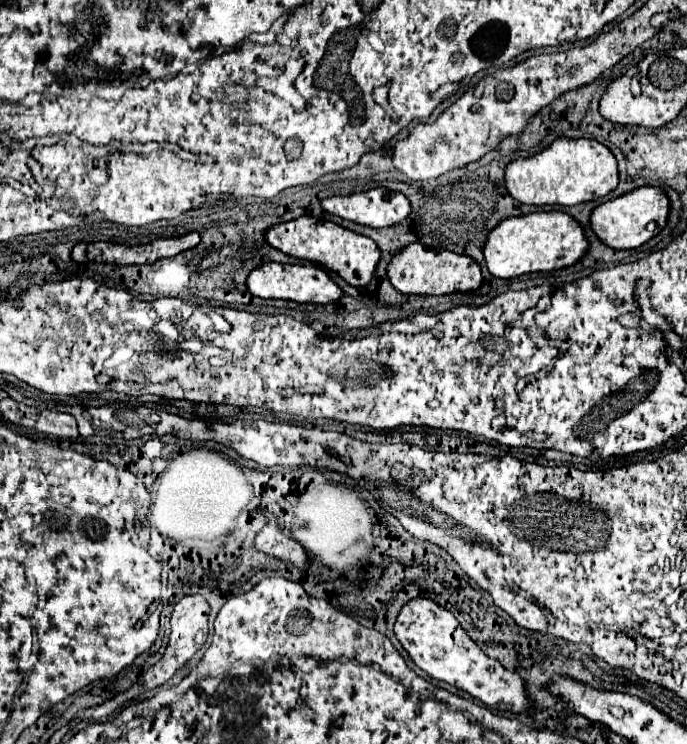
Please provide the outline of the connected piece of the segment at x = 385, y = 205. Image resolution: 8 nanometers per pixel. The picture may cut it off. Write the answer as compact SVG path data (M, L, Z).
M375 187L347 197L333 195L323 199L321 207L331 215L339 215L347 221L361 223L367 227L395 225L403 221L411 211L411 205L405 195L389 191L385 187Z

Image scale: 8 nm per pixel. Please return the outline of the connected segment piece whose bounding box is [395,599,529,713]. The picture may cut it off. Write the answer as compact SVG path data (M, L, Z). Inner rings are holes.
M413 599L409 601L395 623L395 635L411 655L413 663L419 665L433 679L445 681L469 693L473 699L481 701L487 707L501 711L521 713L527 709L527 691L523 679L515 671L507 671L499 661L487 657L479 645L467 635L459 625L455 615L445 607L437 605L431 599Z

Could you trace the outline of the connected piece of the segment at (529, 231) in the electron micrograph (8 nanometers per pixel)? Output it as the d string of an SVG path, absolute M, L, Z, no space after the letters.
M537 211L511 219L503 219L483 245L487 269L493 277L509 279L533 271L553 271L573 265L587 251L587 239L579 223L563 211Z

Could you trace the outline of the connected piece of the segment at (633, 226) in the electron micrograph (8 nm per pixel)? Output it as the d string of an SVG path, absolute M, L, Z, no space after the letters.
M637 187L625 195L619 195L617 199L597 205L591 213L591 229L599 241L611 249L635 249L655 235L647 229L647 225L653 221L661 229L667 221L667 213L669 199L659 187Z

